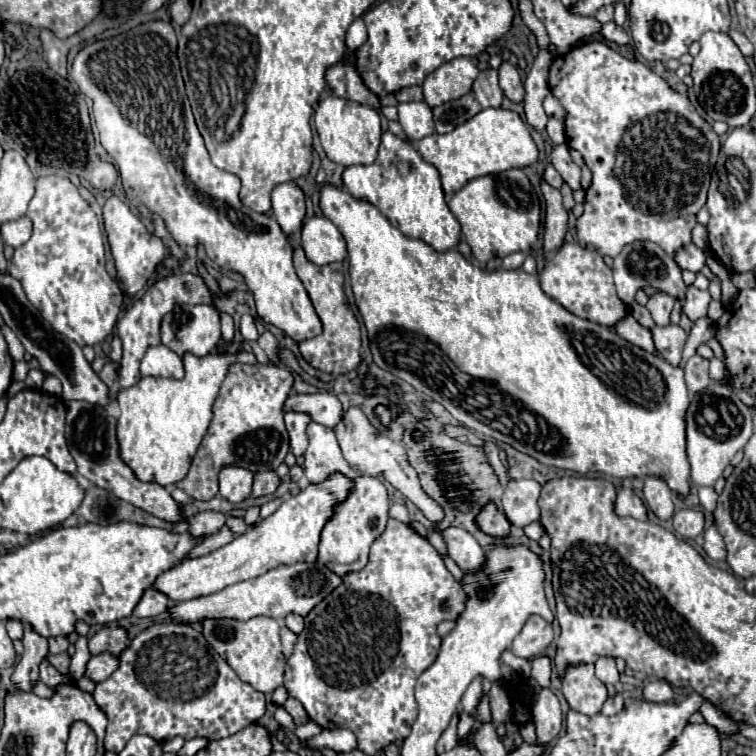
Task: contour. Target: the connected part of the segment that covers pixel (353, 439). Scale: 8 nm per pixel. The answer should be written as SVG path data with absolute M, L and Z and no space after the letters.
M350 407L344 413L342 421L334 427L334 433L336 433L338 445L342 449L342 455L350 463L352 469L356 469L358 473L364 473L364 475L384 475L384 479L390 485L394 485L406 499L410 499L430 521L440 521L444 517L444 509L436 501L426 497L426 493L422 491L418 475L410 467L410 463L406 459L406 449L402 447L402 443L394 443L392 439L382 435L378 429L374 429L358 407Z

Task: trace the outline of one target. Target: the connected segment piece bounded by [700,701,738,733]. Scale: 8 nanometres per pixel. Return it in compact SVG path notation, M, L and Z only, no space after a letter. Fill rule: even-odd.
M704 701L704 703L702 703L700 713L702 713L702 717L704 717L712 727L720 729L722 733L734 733L734 731L738 731L738 725L732 723L732 721L730 721L722 711L718 711L710 701Z

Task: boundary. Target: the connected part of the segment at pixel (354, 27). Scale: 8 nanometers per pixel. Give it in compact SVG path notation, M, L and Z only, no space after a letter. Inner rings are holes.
M358 17L358 19L350 25L350 29L348 29L348 33L346 33L346 45L348 45L350 51L356 51L360 45L366 43L366 39L368 39L366 25L364 25L364 21Z

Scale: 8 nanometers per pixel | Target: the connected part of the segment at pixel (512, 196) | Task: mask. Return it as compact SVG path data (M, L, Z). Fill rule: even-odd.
M508 169L498 175L486 175L468 181L448 203L462 227L462 235L478 261L506 257L516 251L528 251L540 229L540 201L532 191L528 177L520 169Z

